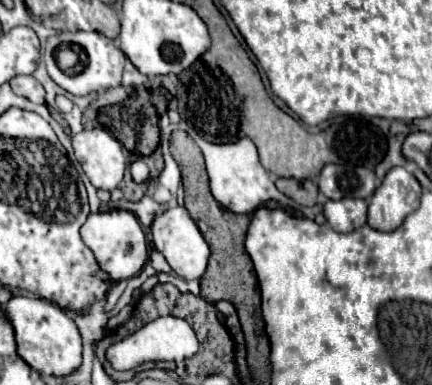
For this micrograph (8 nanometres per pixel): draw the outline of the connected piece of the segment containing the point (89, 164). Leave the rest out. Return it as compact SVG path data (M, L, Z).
M104 129L80 131L72 137L76 159L96 189L112 191L120 185L126 169L122 145Z

